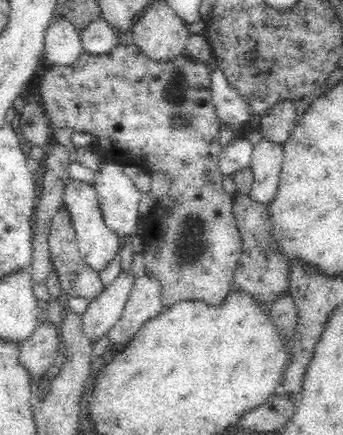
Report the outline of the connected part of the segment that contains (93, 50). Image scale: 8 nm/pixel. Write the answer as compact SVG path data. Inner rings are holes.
M100 16L80 29L78 35L80 35L82 50L93 55L107 53L113 46L121 44L121 41L116 39L116 31L112 31Z

